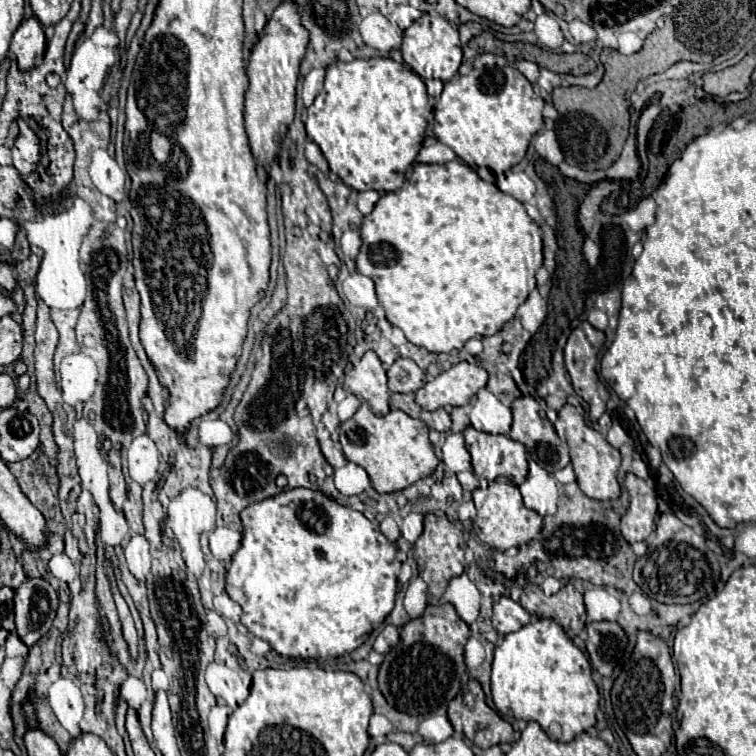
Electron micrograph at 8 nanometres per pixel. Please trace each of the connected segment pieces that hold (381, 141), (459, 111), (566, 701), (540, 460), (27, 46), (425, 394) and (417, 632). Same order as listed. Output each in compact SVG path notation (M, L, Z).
M358 58L358 60L352 60L352 62L334 62L334 64L330 64L330 68L326 70L324 88L322 88L322 92L316 96L314 104L308 108L308 118L306 118L306 124L304 124L304 126L306 126L308 138L312 138L312 140L320 146L320 150L322 150L322 154L324 154L328 166L330 166L330 172L334 172L346 186L352 186L352 188L358 190L358 192L362 192L362 190L394 192L394 190L402 188L404 178L406 178L406 170L414 164L414 160L416 160L416 156L418 156L418 152L420 152L420 148L422 148L424 132L426 132L426 126L428 126L429 122L428 118L433 118L433 107L430 104L428 94L426 94L424 80L422 80L418 74L410 72L410 68L406 68L404 64L398 64L398 62L390 60L390 58L370 58L370 60L360 60L360 58Z
M474 68L470 74L454 76L444 84L442 96L434 108L434 136L442 144L450 146L466 164L486 166L498 176L516 166L526 156L532 136L544 126L543 109L544 100L516 68Z
M536 618L530 621L530 624L526 624L524 628L520 628L518 632L510 632L506 636L502 636L496 644L496 650L494 650L494 662L492 662L492 700L494 700L494 706L498 708L498 712L502 716L514 716L516 720L534 720L542 726L542 730L548 734L548 736L554 740L560 742L570 742L574 736L590 730L594 724L596 724L596 712L600 708L600 694L598 694L598 688L596 688L596 682L592 680L592 668L590 668L590 662L586 658L586 654L564 634L562 626L556 624L554 620L546 618Z
M520 396L514 400L512 404L512 414L514 414L514 422L512 422L512 430L510 430L510 438L522 442L528 450L528 456L542 466L544 470L548 470L550 474L568 466L570 464L570 456L568 456L568 448L562 444L562 440L558 438L558 434L554 432L552 422L546 418L546 412L540 408L540 404L532 398L532 396Z
M36 16L20 24L20 28L14 32L10 50L16 54L18 66L22 70L30 70L42 62L46 50L46 36L44 26Z
M460 362L420 388L416 392L416 402L424 410L438 410L446 404L464 406L480 388L486 386L488 378L488 372L478 364Z
M452 604L428 606L422 618L410 620L400 630L400 644L380 664L378 684L388 704L414 716L434 712L448 704L460 692L460 680L466 674L464 644L468 636L470 628Z

